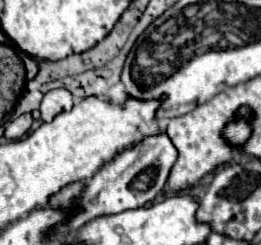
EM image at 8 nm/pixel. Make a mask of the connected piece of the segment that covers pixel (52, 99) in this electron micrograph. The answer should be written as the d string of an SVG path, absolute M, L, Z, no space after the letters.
M58 88L58 90L50 90L48 94L44 94L40 112L42 112L42 120L50 122L54 116L58 116L64 110L70 110L74 104L72 94L66 88Z

